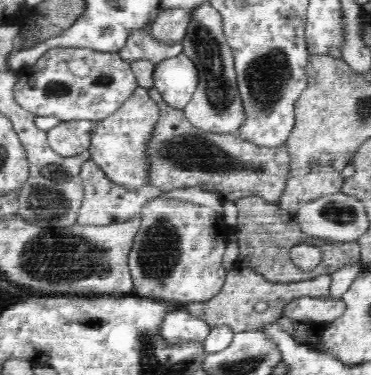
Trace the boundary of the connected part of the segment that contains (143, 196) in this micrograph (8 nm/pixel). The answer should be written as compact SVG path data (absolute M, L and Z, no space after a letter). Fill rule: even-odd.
M92 159L81 167L80 178L84 185L84 198L81 209L78 211L77 222L82 226L108 226L113 222L123 222L141 212L150 199L163 195L163 192L151 184L142 186L141 189L126 188L113 183L105 172L101 171Z

